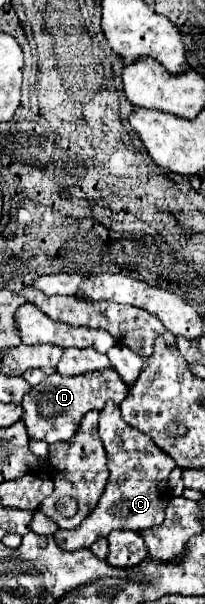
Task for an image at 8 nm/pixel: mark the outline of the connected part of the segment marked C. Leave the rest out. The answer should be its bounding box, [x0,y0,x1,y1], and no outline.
[54,400,176,552]

